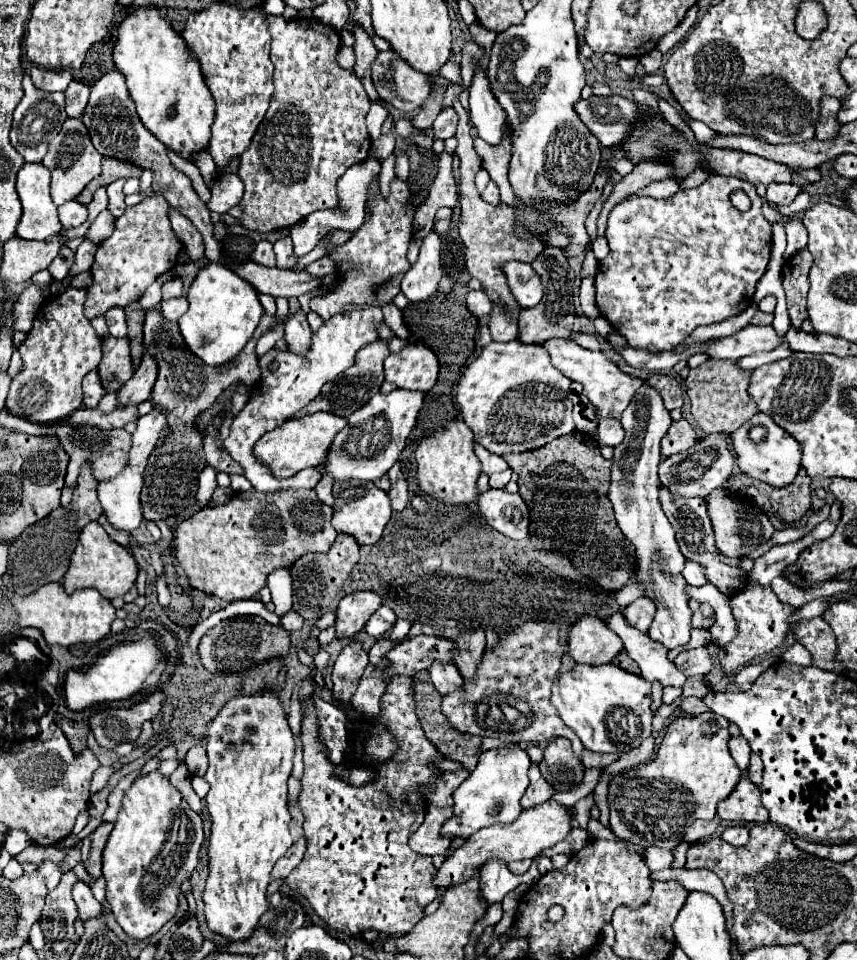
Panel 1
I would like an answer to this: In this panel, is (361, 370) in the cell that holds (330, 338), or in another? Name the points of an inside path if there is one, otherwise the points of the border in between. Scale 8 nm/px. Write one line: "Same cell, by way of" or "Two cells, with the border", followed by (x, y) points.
Two cells, with the border (314, 400), (326, 383), (333, 381), (340, 373), (352, 367), (355, 363), (356, 353), (364, 345), (381, 339)

